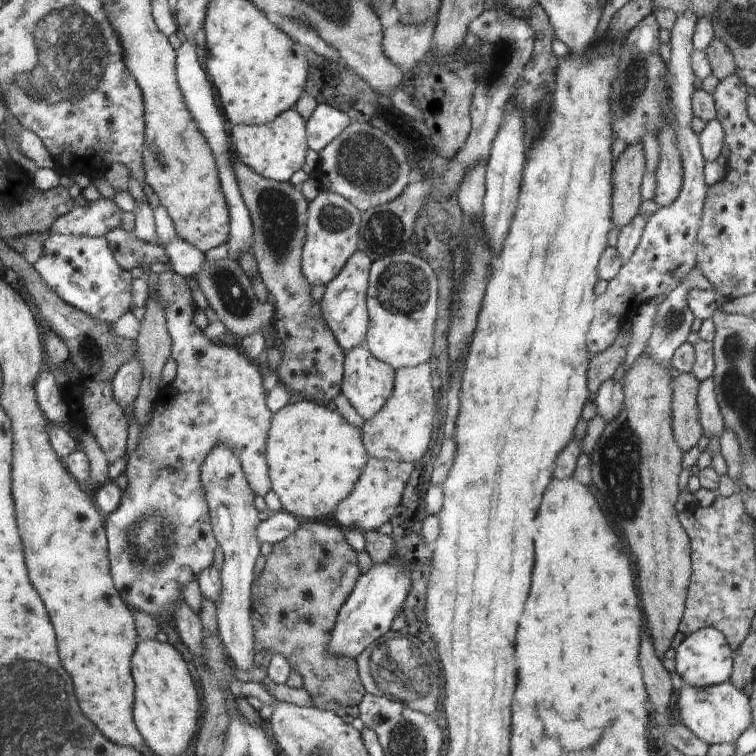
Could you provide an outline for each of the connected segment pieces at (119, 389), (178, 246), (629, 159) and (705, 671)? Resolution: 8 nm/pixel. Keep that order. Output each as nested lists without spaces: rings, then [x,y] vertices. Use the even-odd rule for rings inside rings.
[[[136,356],[124,363],[111,380],[114,396],[123,409],[130,409],[139,393],[143,379],[141,364]]]
[[[178,236],[165,248],[165,251],[176,274],[184,273],[185,276],[190,275],[190,278],[200,272],[205,261],[205,253]]]
[[[642,142],[628,145],[616,159],[615,196],[612,197],[616,226],[622,228],[639,212],[640,185],[645,172]]]
[[[704,627],[689,634],[675,649],[676,671],[688,687],[711,687],[730,680],[734,672],[735,653],[724,634],[712,627]]]

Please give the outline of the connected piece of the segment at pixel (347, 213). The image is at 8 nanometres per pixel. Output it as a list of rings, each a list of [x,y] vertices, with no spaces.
[[[321,190],[311,200],[308,210],[306,242],[302,252],[302,269],[312,285],[328,284],[340,274],[346,261],[359,247],[360,212],[347,198],[335,192]]]

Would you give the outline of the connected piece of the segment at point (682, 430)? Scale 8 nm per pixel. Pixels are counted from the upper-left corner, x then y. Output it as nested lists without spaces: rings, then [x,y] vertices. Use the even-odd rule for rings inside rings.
[[[680,373],[672,380],[672,386],[674,386],[672,404],[674,441],[686,452],[692,446],[696,446],[702,436],[699,408],[696,408],[696,394],[699,394],[698,379],[692,373]]]

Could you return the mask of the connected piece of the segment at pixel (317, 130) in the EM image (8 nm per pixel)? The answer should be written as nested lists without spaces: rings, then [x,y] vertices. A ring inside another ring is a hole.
[[[326,103],[316,105],[315,112],[307,122],[307,135],[312,150],[319,153],[330,145],[348,125],[350,118],[344,111]]]

